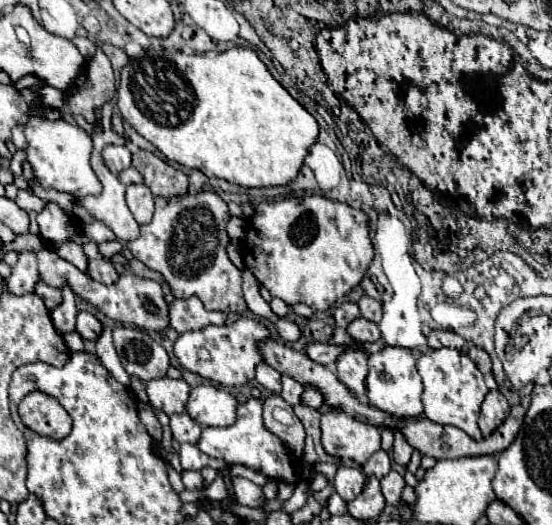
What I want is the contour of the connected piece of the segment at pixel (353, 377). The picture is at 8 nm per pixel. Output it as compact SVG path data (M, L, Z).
M347 347L337 359L337 377L361 401L365 401L365 375L367 375L367 355L363 351Z

